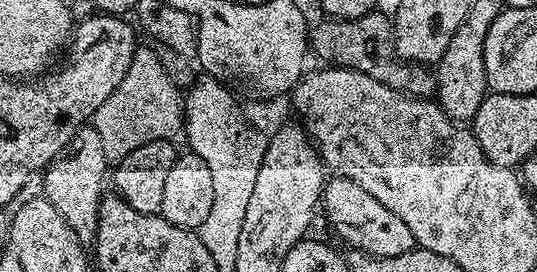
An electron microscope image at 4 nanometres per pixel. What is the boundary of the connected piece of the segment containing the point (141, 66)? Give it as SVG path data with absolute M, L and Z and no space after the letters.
M145 48L136 49L129 72L113 95L97 110L93 119L109 162L124 159L134 148L149 140L176 137L184 125L184 95L165 74L156 54Z

